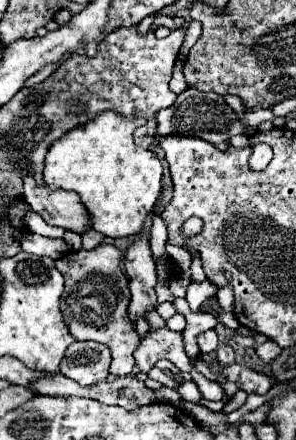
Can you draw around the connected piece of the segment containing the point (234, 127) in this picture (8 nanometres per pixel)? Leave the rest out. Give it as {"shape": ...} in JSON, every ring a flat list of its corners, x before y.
{"shape":[[188,87,184,93,180,93,172,107,158,111,156,119,158,119,158,131,154,137,156,141,164,139,166,135,186,135,186,137,204,139,212,145,220,145,220,143,228,143,230,137,244,133,236,113,226,105,222,95,218,95,214,91,202,93,196,87]]}

